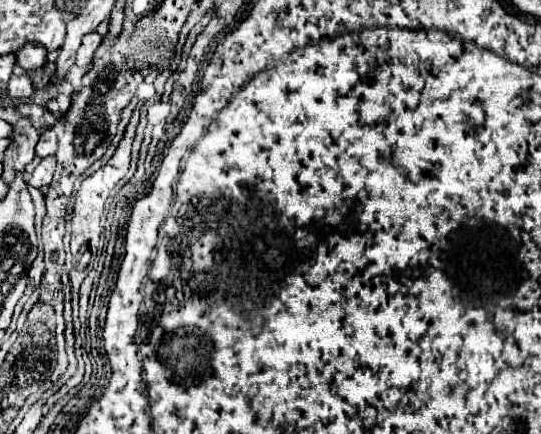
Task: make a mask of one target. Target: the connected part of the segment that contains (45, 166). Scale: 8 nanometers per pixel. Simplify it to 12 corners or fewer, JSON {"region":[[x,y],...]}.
{"region":[[56,156],[44,158],[28,182],[46,190],[52,182]]}

